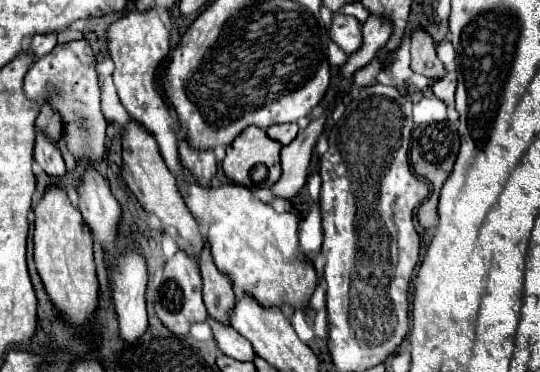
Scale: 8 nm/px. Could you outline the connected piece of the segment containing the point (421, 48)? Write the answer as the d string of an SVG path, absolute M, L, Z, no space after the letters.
M415 30L411 34L411 70L433 80L445 74L445 68L435 54L435 42L425 30Z

